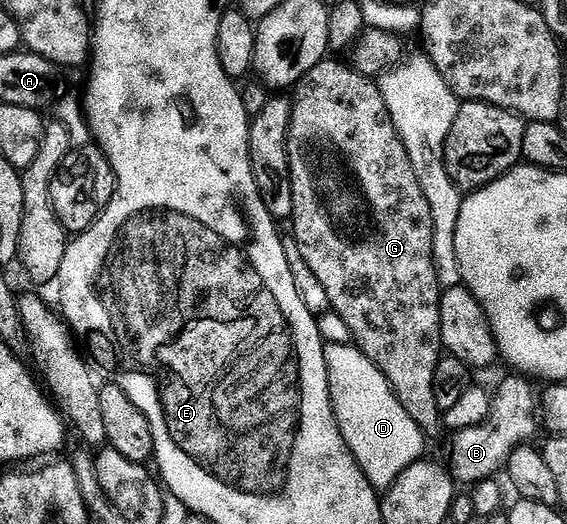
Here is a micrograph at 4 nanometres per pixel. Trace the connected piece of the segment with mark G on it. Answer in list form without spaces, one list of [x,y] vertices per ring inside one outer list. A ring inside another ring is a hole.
[[[324,59],[317,63],[304,77],[299,80],[298,85],[294,86],[293,96],[291,97],[291,118],[287,126],[289,135],[287,136],[287,150],[289,151],[289,167],[291,168],[291,186],[293,187],[293,226],[295,225],[295,241],[299,244],[299,257],[307,264],[307,269],[319,280],[319,285],[323,288],[323,293],[327,296],[327,301],[331,304],[331,309],[343,320],[345,328],[351,332],[350,340],[357,346],[363,354],[374,363],[385,375],[389,387],[397,395],[401,407],[409,411],[409,419],[417,423],[417,427],[423,430],[424,434],[431,435],[441,429],[441,410],[437,407],[437,398],[433,392],[433,375],[437,371],[439,358],[444,356],[445,350],[441,339],[441,311],[439,310],[439,299],[441,296],[441,286],[439,284],[439,272],[435,266],[435,255],[433,253],[433,215],[429,211],[429,199],[421,191],[421,183],[413,171],[413,163],[409,159],[409,151],[405,151],[405,143],[399,137],[399,132],[395,130],[393,119],[385,107],[385,99],[381,95],[378,84],[370,77],[362,77],[357,70],[352,69],[350,64],[339,61]],[[317,131],[323,131],[323,141],[327,141],[327,151],[329,151],[329,141],[333,141],[333,155],[337,153],[335,149],[343,151],[349,159],[347,165],[353,167],[353,177],[355,177],[355,193],[361,195],[357,201],[321,201],[321,193],[309,195],[307,199],[315,201],[297,201],[297,193],[303,193],[305,189],[313,189],[311,183],[311,171],[309,171],[309,161],[307,161],[307,143],[305,139],[313,139]]]

